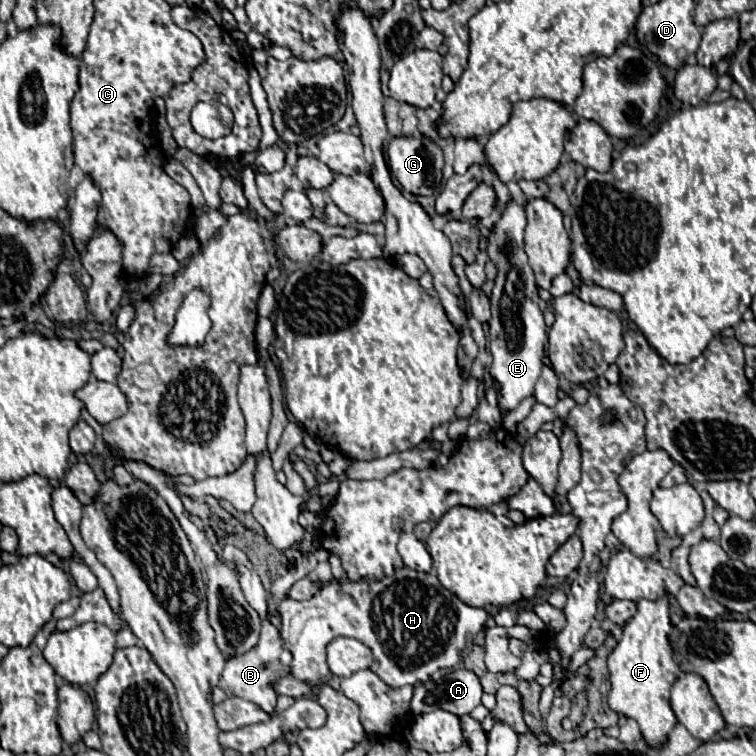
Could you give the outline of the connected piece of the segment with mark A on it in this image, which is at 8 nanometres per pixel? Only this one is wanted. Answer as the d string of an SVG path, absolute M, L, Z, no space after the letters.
M442 670L434 674L428 682L416 686L412 698L412 712L432 712L448 710L456 716L470 714L482 698L482 686L474 672L460 670Z

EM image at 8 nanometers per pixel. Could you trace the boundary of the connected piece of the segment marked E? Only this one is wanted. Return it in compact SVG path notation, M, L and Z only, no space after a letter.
M510 200L500 220L492 226L488 234L488 258L498 268L496 286L492 290L492 320L490 320L490 352L494 362L490 366L490 374L502 384L500 390L500 408L504 412L514 410L524 398L534 394L534 384L542 370L544 358L544 342L546 342L546 324L542 310L538 306L538 286L534 280L534 272L528 264L524 252L524 228L526 228L526 212L524 206L516 200Z

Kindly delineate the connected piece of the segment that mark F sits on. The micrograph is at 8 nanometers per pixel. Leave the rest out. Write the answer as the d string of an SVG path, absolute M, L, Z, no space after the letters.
M662 594L658 600L638 600L636 614L626 622L618 646L608 654L610 694L608 704L618 714L634 718L648 744L666 742L670 730L676 724L676 716L670 708L670 688L680 670L672 658L670 648L670 604Z

